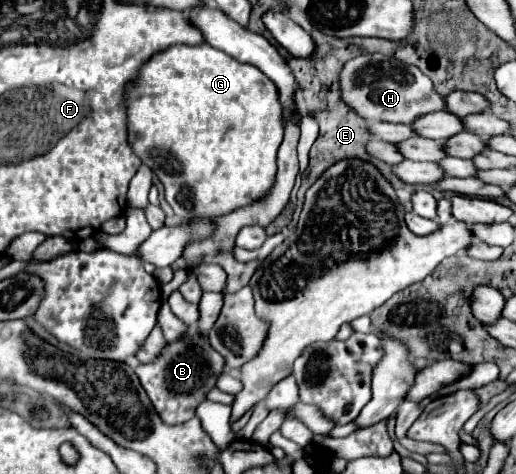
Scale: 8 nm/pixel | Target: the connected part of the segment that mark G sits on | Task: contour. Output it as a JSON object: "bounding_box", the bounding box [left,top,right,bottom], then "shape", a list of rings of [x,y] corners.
{"bounding_box":[126,45,284,221],"shape":[[[174,45],[174,47],[154,55],[142,67],[138,81],[134,81],[126,87],[126,97],[130,101],[128,103],[128,139],[130,139],[130,145],[132,145],[134,153],[142,159],[142,163],[152,167],[154,173],[158,175],[158,179],[162,181],[166,201],[174,209],[174,215],[180,221],[190,221],[194,217],[206,219],[206,217],[226,215],[234,209],[240,209],[240,207],[246,207],[254,201],[264,199],[268,195],[268,191],[272,189],[272,185],[276,181],[276,151],[282,143],[282,133],[284,133],[284,107],[280,103],[276,85],[260,69],[254,69],[252,65],[240,63],[234,57],[214,49],[210,45]]]}

